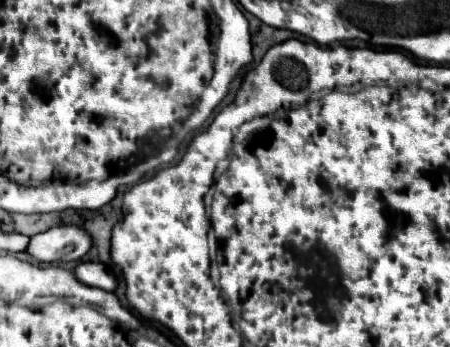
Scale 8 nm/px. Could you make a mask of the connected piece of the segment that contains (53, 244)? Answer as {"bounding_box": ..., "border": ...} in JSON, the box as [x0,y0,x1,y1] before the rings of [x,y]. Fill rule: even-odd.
{"bounding_box":[27,226,91,262],"border":[[[57,226],[29,240],[27,254],[39,262],[73,262],[85,256],[91,248],[91,238],[77,226]]]}

